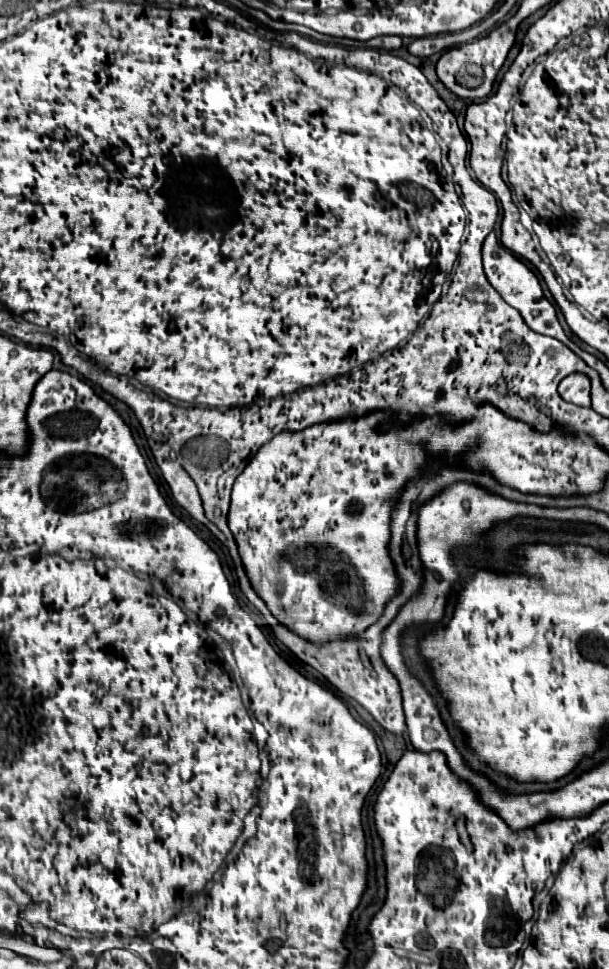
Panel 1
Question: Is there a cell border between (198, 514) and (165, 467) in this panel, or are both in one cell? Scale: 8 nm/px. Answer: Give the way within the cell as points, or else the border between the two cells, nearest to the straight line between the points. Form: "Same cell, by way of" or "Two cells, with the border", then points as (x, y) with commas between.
Same cell, by way of (190, 490)

